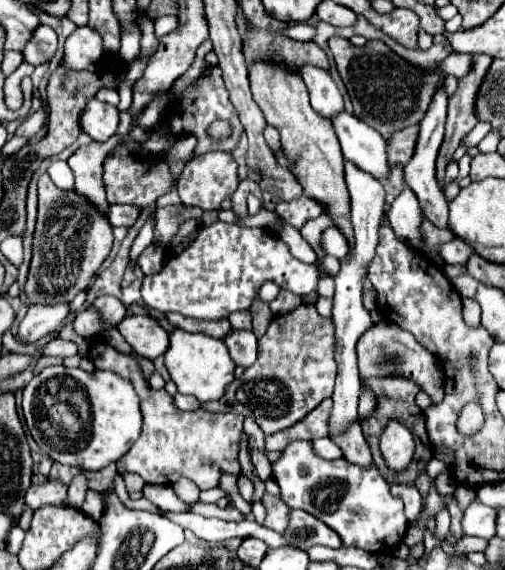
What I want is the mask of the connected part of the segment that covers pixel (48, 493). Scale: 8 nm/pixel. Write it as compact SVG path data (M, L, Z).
M48 481L44 485L30 485L30 491L26 493L26 505L30 509L42 509L44 505L66 507L68 505L66 489L68 487L60 481Z

